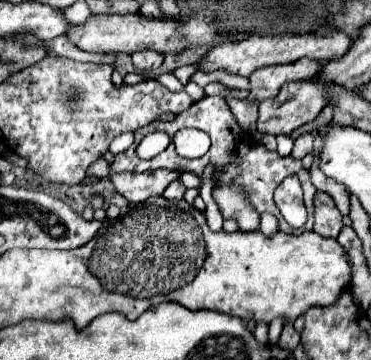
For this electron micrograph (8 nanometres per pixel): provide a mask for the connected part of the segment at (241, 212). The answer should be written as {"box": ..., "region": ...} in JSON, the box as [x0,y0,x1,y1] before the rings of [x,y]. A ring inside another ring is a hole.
{"box":[213,184,259,232],"region":[[[223,184],[213,188],[213,200],[217,202],[223,218],[235,218],[239,230],[253,232],[259,228],[259,214],[255,212],[249,196],[235,184]]]}

